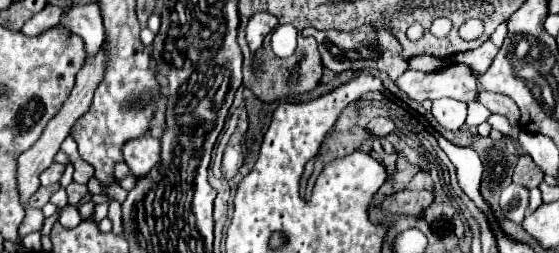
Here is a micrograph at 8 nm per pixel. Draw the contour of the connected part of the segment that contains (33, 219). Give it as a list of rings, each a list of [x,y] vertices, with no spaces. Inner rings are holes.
[[[29,206],[27,212],[25,212],[25,220],[23,220],[23,224],[19,226],[19,236],[27,236],[29,232],[39,232],[41,226],[43,226],[43,220],[45,220],[43,212]]]

